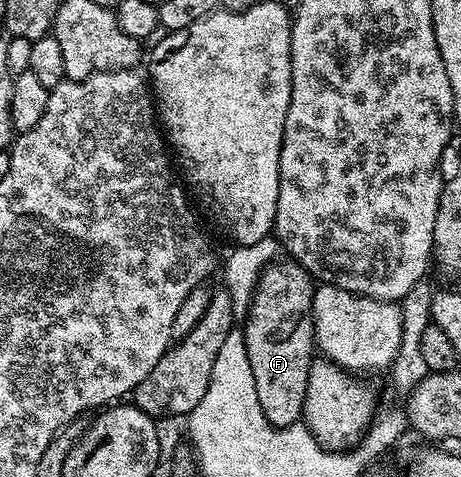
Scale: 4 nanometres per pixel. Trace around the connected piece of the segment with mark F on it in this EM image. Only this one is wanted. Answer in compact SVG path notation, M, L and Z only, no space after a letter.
M290 258L276 259L260 273L252 294L251 308L241 324L245 350L249 350L249 367L253 370L253 382L257 386L257 402L261 402L261 414L265 414L274 428L300 423L303 415L305 390L309 386L309 370L313 363L311 352L316 351L310 318L311 298L315 290L313 277L298 262Z

